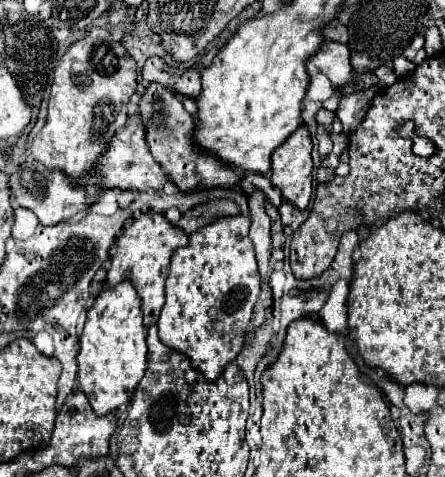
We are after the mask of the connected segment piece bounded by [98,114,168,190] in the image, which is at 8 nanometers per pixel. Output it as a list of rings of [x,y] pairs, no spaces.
[[[138,114],[130,116],[126,126],[116,132],[116,136],[112,138],[110,150],[98,162],[98,172],[104,176],[104,182],[102,182],[104,188],[118,186],[122,190],[160,190],[168,180],[168,176],[164,174],[164,170],[148,150],[148,144],[144,138],[144,124]]]

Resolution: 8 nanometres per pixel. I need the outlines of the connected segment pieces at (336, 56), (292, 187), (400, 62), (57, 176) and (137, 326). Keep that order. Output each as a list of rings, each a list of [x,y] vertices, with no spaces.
[[[326,40],[322,48],[308,60],[308,74],[326,74],[334,88],[344,88],[352,82],[354,70],[346,44]]]
[[[306,124],[272,154],[272,184],[282,190],[284,200],[306,208],[312,194],[312,136]]]
[[[402,56],[394,60],[394,72],[396,72],[396,76],[410,74],[410,72],[414,72],[414,68],[416,68],[416,64],[412,64],[410,60],[406,60],[406,58],[402,58]]]
[[[26,160],[10,174],[10,192],[14,200],[22,206],[32,210],[40,224],[52,226],[58,222],[66,222],[68,218],[76,216],[78,212],[86,212],[86,208],[92,204],[92,200],[86,198],[84,190],[74,188],[74,184],[60,172],[60,170],[48,170],[42,164],[36,164],[36,160]]]
[[[120,282],[112,288],[102,288],[96,296],[84,330],[80,334],[78,362],[78,384],[88,396],[90,406],[98,416],[116,410],[120,404],[128,402],[142,380],[146,370],[146,326],[142,322],[140,296],[132,282]]]

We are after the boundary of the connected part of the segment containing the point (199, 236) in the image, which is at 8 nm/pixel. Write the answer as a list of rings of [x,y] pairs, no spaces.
[[[224,216],[224,220],[206,224],[204,228],[198,228],[194,234],[190,234],[188,246],[178,248],[170,260],[165,283],[166,304],[158,320],[160,340],[178,352],[184,352],[192,360],[192,366],[206,376],[206,380],[216,380],[222,374],[224,366],[228,362],[234,362],[240,354],[248,324],[252,320],[254,304],[262,292],[258,262],[254,256],[254,246],[248,238],[248,230],[248,216]]]

